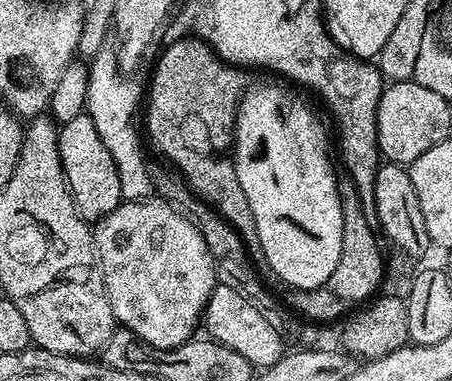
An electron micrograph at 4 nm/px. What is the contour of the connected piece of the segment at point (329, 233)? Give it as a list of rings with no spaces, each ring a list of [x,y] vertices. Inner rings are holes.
[[[250,85],[242,93],[241,103],[237,106],[237,125],[233,127],[231,147],[233,164],[237,167],[239,182],[243,184],[243,191],[251,206],[252,215],[255,216],[262,254],[265,257],[264,265],[270,266],[282,278],[280,281],[284,285],[314,290],[328,283],[331,272],[335,272],[335,264],[339,264],[339,252],[343,252],[343,208],[341,207],[341,193],[338,190],[339,178],[338,175],[333,175],[333,166],[329,163],[329,134],[325,131],[320,116],[299,95],[292,94],[291,91],[284,90],[281,86],[252,86]]]

